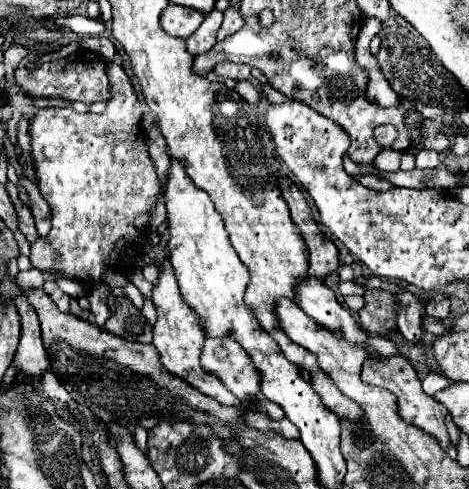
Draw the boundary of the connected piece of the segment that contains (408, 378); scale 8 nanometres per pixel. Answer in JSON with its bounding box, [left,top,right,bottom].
[360,352,450,450]

